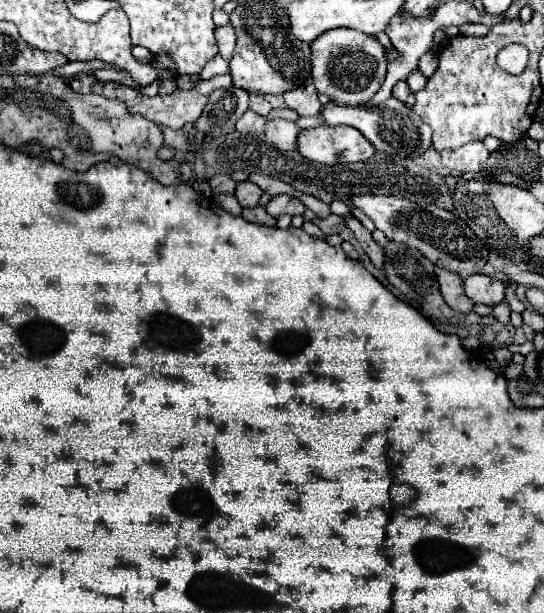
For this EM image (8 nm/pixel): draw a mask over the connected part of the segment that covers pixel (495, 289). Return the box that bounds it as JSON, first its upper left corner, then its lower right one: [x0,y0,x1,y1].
[463,275,505,307]

